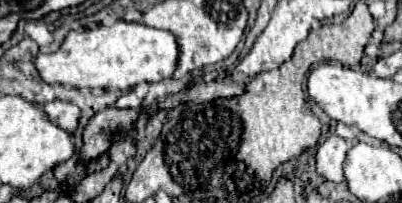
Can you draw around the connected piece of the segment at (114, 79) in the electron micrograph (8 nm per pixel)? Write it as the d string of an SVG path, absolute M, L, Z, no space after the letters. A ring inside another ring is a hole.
M117 21L109 27L69 31L55 53L39 53L35 67L45 83L71 87L113 87L129 91L141 81L157 83L169 79L175 71L179 47L171 31L159 31L141 23Z

